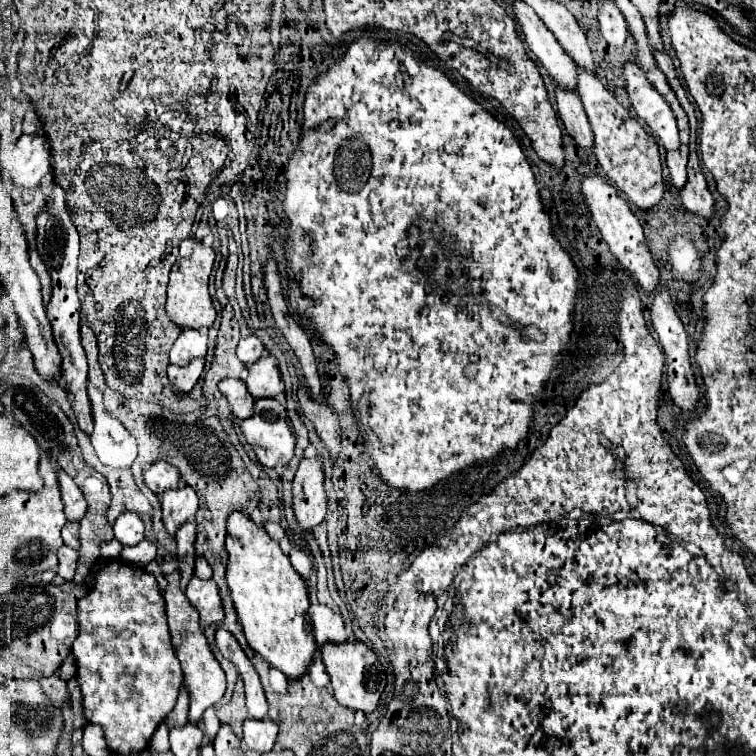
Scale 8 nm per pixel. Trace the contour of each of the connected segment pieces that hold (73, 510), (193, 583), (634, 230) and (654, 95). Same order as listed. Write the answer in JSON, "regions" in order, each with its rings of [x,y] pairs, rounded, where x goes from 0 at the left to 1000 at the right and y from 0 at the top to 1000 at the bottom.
{"regions":[[[[78,620],[78,642],[81,642],[81,655],[86,665],[86,681],[94,692],[104,692],[115,676],[115,663],[107,652],[107,647],[99,642],[99,636]]],[[[255,763],[247,774],[247,792],[258,800],[258,806],[266,813],[266,829],[276,829],[282,824],[292,824],[298,816],[290,776],[282,766],[269,769],[263,763]]],[[[776,231],[771,239],[771,261],[779,271],[779,279],[798,311],[798,319],[806,324],[806,332],[811,335],[811,340],[819,345],[819,351],[835,361],[837,372],[853,385],[853,388],[864,388],[872,380],[874,372],[874,361],[872,353],[853,321],[853,311],[851,311],[851,300],[845,298],[843,287],[835,282],[829,266],[816,255],[813,247],[808,247],[808,242],[803,242],[798,234],[790,231]]],[[[837,81],[827,83],[824,99],[829,104],[829,120],[840,149],[858,165],[861,176],[882,200],[898,197],[898,171],[885,136],[869,123],[869,118]]]]}

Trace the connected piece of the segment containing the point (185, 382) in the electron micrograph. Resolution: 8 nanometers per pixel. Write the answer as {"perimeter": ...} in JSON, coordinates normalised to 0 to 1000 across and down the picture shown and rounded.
{"perimeter":[[[261,472],[261,475],[253,475],[245,485],[224,483],[221,493],[224,493],[224,501],[226,501],[229,509],[234,509],[239,517],[250,520],[258,512],[258,507],[263,504],[263,499],[269,493],[269,485],[271,485],[271,475]]]}

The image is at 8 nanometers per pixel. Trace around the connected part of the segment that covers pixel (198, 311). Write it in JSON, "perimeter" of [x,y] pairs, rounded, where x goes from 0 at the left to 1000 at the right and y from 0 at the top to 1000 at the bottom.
{"perimeter":[[[245,316],[239,321],[239,335],[226,356],[224,377],[221,377],[221,417],[242,435],[276,435],[284,427],[287,411],[282,406],[279,390],[276,390],[276,364],[282,358],[284,332],[266,319]]]}

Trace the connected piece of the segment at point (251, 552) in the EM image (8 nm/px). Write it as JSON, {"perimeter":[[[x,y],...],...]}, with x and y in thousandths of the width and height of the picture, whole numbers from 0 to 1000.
{"perimeter":[[[319,676],[306,679],[306,687],[300,687],[298,726],[303,731],[300,771],[329,856],[382,898],[398,898],[409,888],[419,858],[406,811],[409,787],[403,769],[385,750],[369,718]]]}

